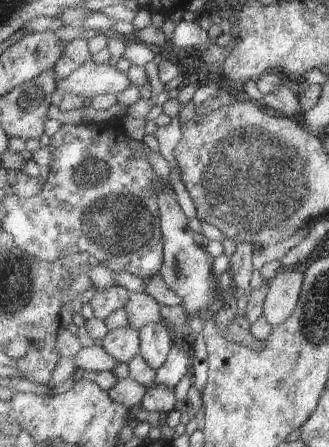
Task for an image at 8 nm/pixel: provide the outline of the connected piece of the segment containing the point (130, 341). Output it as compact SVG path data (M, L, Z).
M130 326L112 329L103 340L102 347L117 360L129 364L140 353L140 332Z

